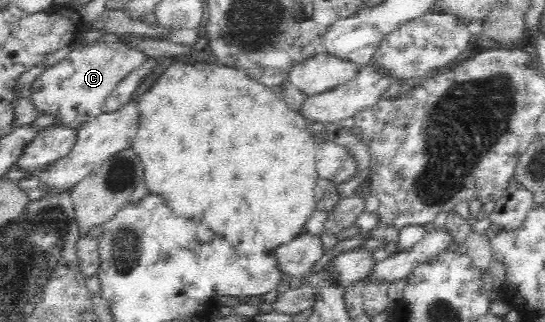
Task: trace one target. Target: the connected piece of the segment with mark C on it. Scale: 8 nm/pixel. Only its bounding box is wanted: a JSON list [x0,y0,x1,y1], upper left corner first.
[30,33,148,127]

